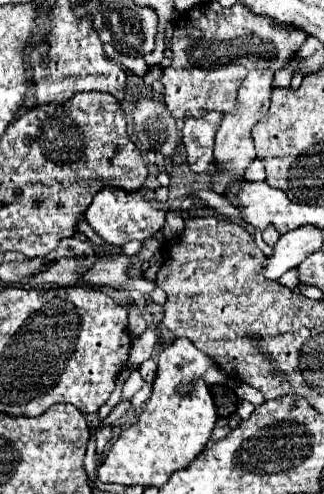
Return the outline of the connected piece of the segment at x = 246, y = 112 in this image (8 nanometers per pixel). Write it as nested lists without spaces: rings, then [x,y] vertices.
[[[253,69],[253,71],[249,71],[247,79],[243,81],[243,85],[237,93],[237,109],[233,113],[223,115],[223,121],[217,131],[217,139],[215,139],[215,163],[219,165],[219,175],[213,177],[215,193],[225,193],[225,187],[235,177],[243,177],[245,169],[255,159],[251,131],[253,131],[253,125],[257,125],[257,121],[261,121],[261,117],[265,117],[265,113],[269,111],[271,91],[273,91],[273,71]]]

